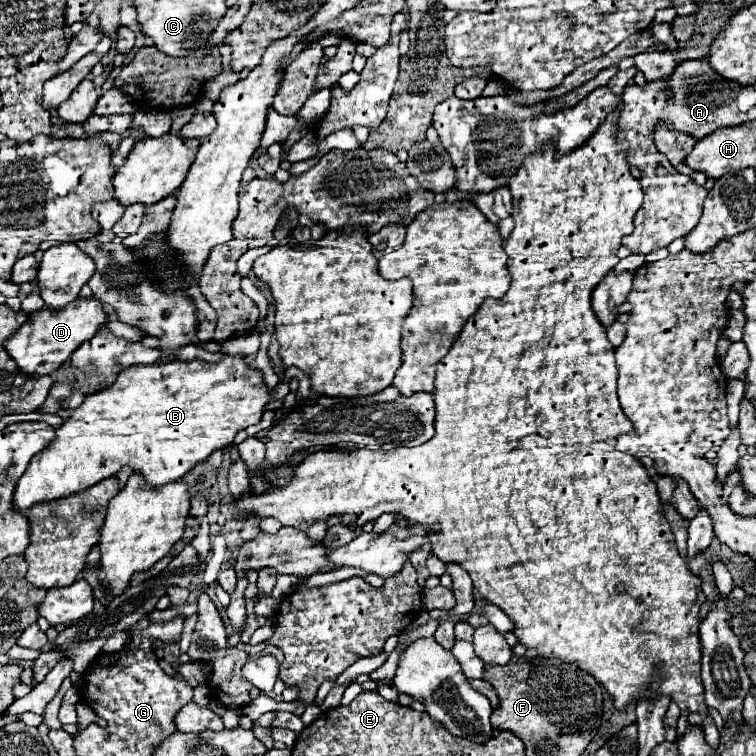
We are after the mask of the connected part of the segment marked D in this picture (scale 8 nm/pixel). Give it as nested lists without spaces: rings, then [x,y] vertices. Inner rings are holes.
[[[90,296],[90,298],[76,298],[70,302],[70,306],[64,306],[62,310],[38,310],[30,316],[30,322],[26,322],[16,334],[12,334],[4,346],[12,354],[18,368],[26,374],[54,374],[62,362],[66,362],[72,352],[86,342],[86,338],[92,338],[102,326],[106,326],[108,316],[104,312],[104,304]]]

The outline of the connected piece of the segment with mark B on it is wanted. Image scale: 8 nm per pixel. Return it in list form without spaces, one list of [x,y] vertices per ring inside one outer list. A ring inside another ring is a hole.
[[[224,356],[220,362],[208,364],[202,360],[182,362],[168,360],[150,366],[124,368],[116,382],[108,388],[86,396],[86,400],[72,410],[72,414],[56,428],[56,440],[48,448],[38,452],[26,472],[20,476],[14,490],[14,510],[26,514],[36,502],[58,500],[76,492],[82,492],[104,478],[118,474],[122,466],[130,466],[142,474],[150,486],[162,486],[180,480],[194,464],[204,462],[216,448],[232,444],[234,436],[262,420],[264,406],[272,400],[262,372],[246,364],[240,356]]]

